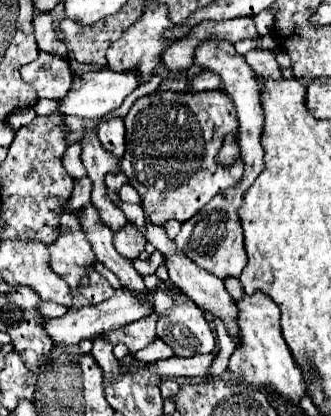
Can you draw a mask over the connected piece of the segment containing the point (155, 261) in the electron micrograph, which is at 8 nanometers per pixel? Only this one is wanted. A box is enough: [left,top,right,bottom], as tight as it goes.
[133,252,165,276]

